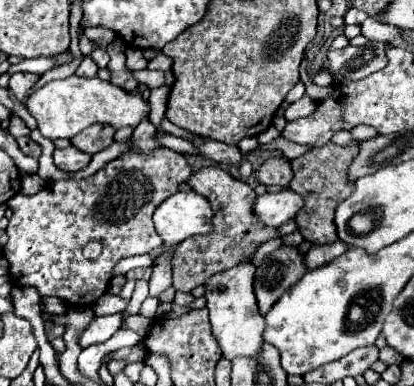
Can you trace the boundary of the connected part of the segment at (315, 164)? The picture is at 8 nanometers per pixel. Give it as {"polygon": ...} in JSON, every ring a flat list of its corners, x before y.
{"polygon":[[327,143,323,147,315,147,309,153,297,157,291,161,293,169,293,181,289,189,299,193,305,199,305,207,297,213,295,221,299,225,299,231,305,241,311,241,313,245,327,245,337,241,337,229,333,223,337,205,351,195,353,183,347,181,347,167,351,165,353,157,359,153,359,143,353,143,349,147,339,147,335,143]]}

